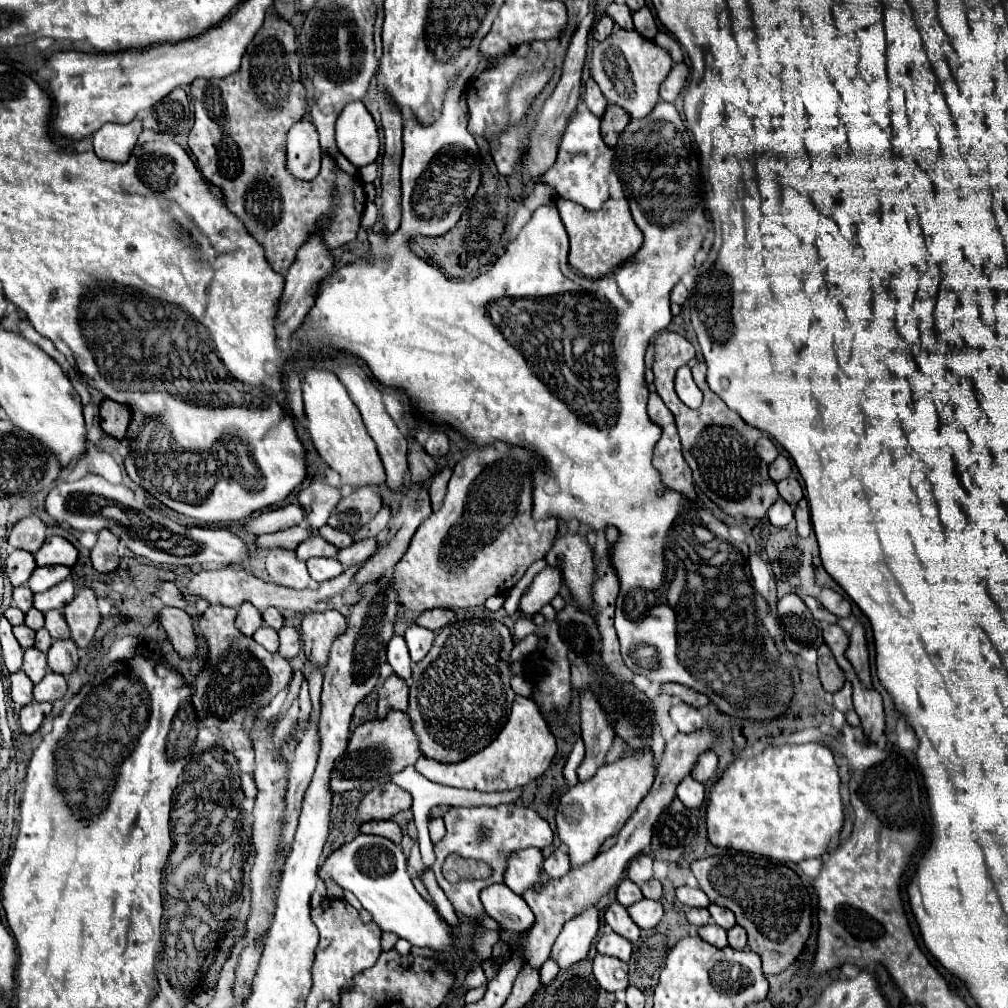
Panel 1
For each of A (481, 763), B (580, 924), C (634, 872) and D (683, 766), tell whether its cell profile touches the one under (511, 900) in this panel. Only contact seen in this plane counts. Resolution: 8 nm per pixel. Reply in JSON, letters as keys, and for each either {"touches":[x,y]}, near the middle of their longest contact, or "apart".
{"A":"apart","B":"apart","C":"apart","D":{"touches":[530,910]}}

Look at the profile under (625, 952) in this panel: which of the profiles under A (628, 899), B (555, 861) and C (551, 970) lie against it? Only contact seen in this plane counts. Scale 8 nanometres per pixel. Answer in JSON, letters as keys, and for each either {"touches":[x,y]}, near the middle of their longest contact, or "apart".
{"A":"apart","B":"apart","C":"apart"}

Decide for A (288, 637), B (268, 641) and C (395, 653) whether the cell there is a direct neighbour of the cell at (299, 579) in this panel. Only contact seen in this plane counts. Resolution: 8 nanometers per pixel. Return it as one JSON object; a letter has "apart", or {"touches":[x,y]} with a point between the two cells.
{"A":"apart","B":"apart","C":"apart"}

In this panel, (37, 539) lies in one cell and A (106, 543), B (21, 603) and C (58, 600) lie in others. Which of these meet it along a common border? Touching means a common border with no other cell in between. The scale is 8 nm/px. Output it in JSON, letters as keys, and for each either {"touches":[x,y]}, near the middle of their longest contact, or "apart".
{"A":"apart","B":"apart","C":"apart"}

